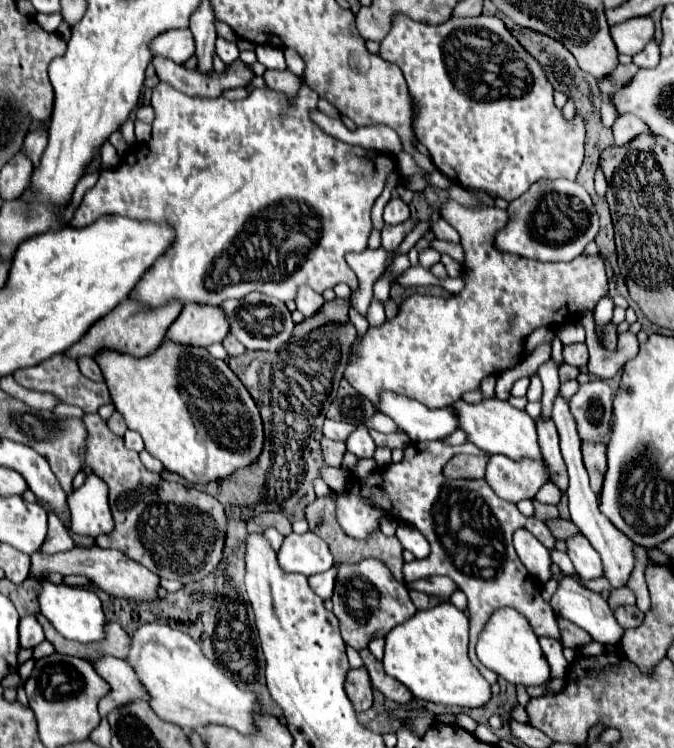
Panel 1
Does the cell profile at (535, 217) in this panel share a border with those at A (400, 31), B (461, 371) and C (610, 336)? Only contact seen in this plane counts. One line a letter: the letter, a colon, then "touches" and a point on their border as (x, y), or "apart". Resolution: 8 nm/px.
A: touches (540, 179)
B: touches (523, 256)
C: apart

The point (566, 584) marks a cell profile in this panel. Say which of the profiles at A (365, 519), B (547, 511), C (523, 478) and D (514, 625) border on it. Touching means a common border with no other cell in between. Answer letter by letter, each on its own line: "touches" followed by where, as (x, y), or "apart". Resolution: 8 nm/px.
A: touches (553, 610)
B: apart
C: apart
D: apart

